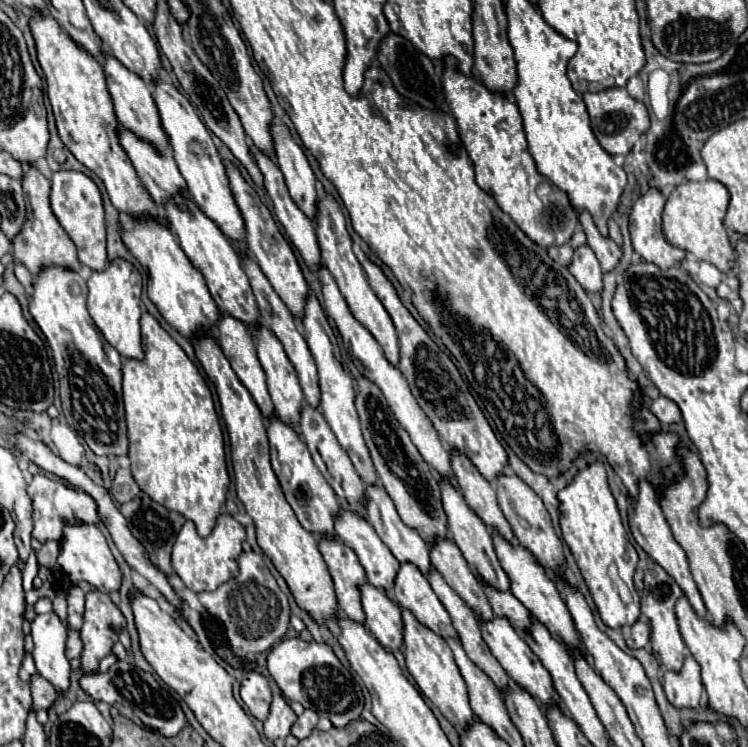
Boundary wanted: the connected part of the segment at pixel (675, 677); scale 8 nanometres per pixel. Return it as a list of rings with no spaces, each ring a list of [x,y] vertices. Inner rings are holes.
[[[686,656],[684,666],[678,674],[664,672],[664,692],[672,706],[676,708],[698,708],[702,698],[700,668],[692,656]]]

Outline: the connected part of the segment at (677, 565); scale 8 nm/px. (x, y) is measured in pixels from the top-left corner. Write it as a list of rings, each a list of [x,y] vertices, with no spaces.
[[[640,484],[640,494],[638,494],[638,498],[632,502],[632,508],[628,510],[628,516],[630,516],[632,536],[634,536],[634,540],[638,542],[638,546],[640,546],[656,564],[660,564],[660,566],[676,580],[676,584],[678,584],[678,586],[682,588],[682,592],[686,594],[690,606],[694,608],[694,612],[696,612],[702,620],[706,620],[708,612],[706,612],[706,606],[702,604],[702,596],[700,596],[700,592],[698,592],[698,588],[696,588],[696,584],[694,584],[694,578],[692,578],[692,572],[690,572],[688,560],[686,560],[686,554],[684,554],[684,550],[680,548],[680,544],[674,540],[674,536],[672,536],[672,532],[670,532],[670,526],[668,526],[668,522],[666,522],[666,518],[664,518],[664,514],[662,514],[662,508],[660,508],[658,502],[656,502],[656,494],[654,494],[654,490],[650,488],[650,484]]]

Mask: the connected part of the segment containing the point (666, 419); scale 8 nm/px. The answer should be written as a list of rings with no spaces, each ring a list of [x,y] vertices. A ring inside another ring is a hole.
[[[656,398],[650,402],[648,410],[660,420],[660,424],[664,428],[668,428],[670,424],[676,424],[676,422],[682,422],[682,414],[680,414],[680,408],[670,400],[670,398]]]

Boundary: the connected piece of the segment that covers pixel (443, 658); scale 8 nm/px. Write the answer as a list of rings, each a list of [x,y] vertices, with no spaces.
[[[400,606],[400,610],[402,610],[402,622],[404,622],[404,658],[406,658],[408,672],[412,674],[420,692],[428,696],[440,708],[440,712],[450,720],[450,724],[456,730],[466,728],[472,722],[474,712],[466,696],[466,684],[458,672],[458,666],[454,664],[448,644],[444,642],[442,636],[438,636],[428,626],[418,622],[408,608]]]

